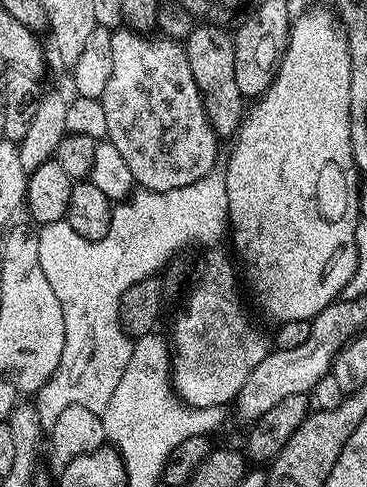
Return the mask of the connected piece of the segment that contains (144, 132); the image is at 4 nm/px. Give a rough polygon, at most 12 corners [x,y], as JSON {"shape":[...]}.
{"shape":[[119,28],[101,99],[142,189],[216,169],[184,43]]}

